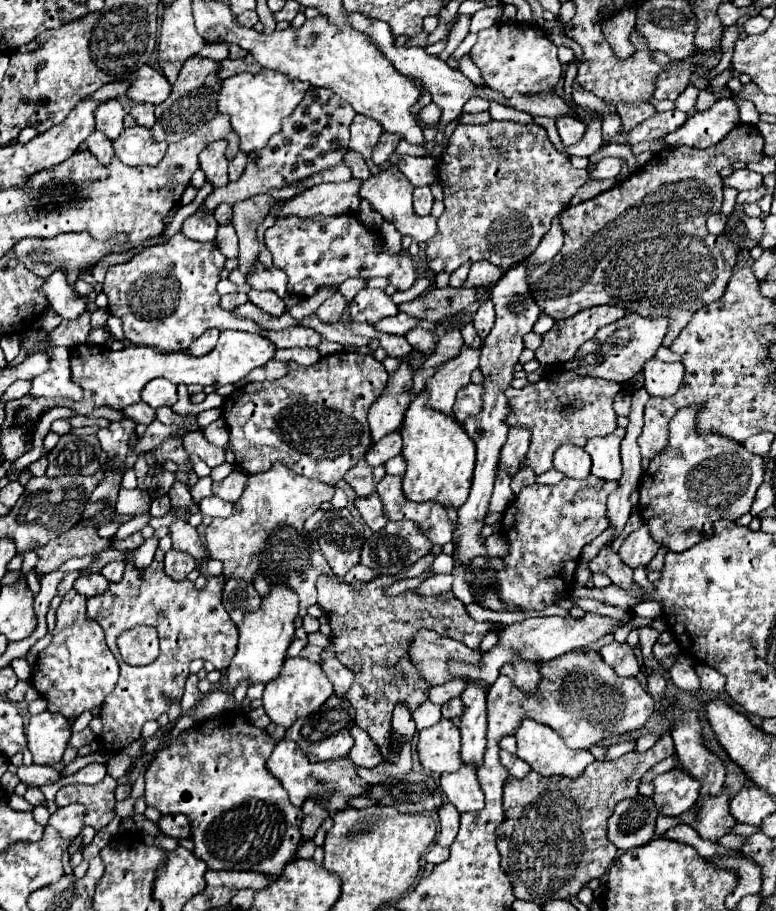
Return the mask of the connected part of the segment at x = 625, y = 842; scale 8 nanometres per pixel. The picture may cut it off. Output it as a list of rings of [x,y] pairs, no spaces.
[[[637,794],[635,798],[617,804],[609,818],[609,840],[619,850],[631,850],[647,844],[655,834],[657,808],[649,796]]]

